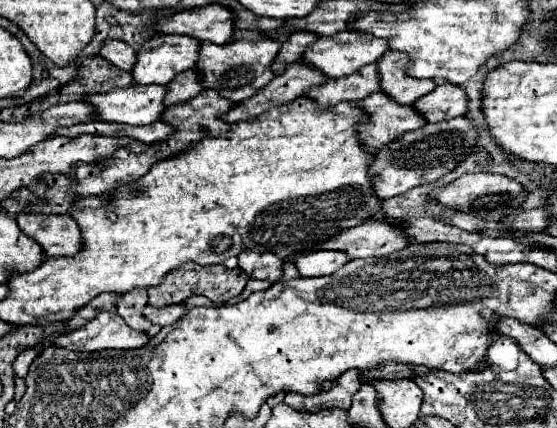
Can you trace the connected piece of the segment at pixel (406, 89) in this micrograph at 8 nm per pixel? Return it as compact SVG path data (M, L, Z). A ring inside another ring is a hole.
M391 50L377 60L381 92L385 92L387 96L393 96L397 104L413 104L417 98L425 96L435 88L433 80L417 80L407 76L405 64L409 64L407 56Z

